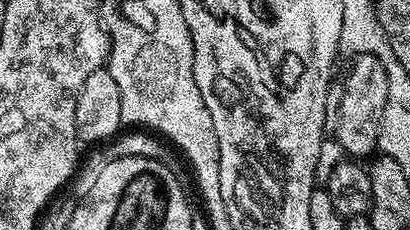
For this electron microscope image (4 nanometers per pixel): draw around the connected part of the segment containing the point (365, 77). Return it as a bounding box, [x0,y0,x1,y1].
[334,53,389,159]

